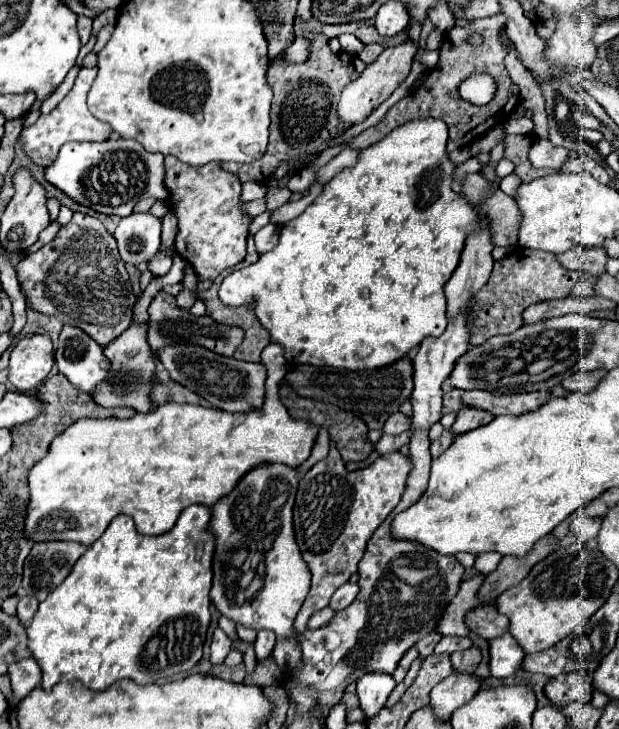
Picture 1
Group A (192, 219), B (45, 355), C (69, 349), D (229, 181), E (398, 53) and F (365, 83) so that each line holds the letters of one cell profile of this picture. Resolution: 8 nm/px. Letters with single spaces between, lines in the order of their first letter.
A D
B
C
E F

